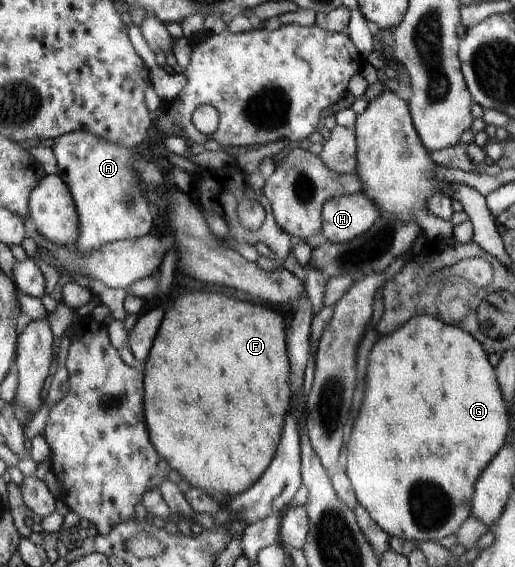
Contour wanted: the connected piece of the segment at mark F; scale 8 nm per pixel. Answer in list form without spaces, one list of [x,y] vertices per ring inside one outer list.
[[[193,292],[193,294],[181,294],[175,298],[173,308],[167,312],[167,318],[163,316],[159,334],[153,340],[153,348],[149,352],[149,358],[145,362],[145,400],[144,417],[147,425],[149,440],[155,447],[157,454],[165,458],[170,470],[179,472],[183,486],[191,486],[201,489],[208,495],[225,494],[225,496],[236,497],[238,494],[249,490],[260,478],[277,450],[277,444],[281,440],[281,430],[285,422],[285,414],[290,410],[289,406],[289,372],[290,360],[287,358],[287,322],[286,314],[273,311],[264,305],[253,306],[247,302],[239,302],[233,298],[227,298],[223,294],[215,292]]]

